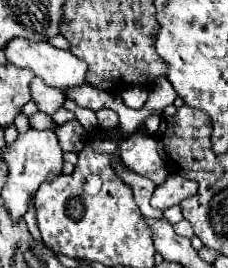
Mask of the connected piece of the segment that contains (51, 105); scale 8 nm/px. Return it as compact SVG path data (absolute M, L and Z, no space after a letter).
M35 76L31 80L31 100L37 104L39 112L45 112L45 114L53 114L57 112L63 102L65 102L65 94L63 90L55 90L53 86L47 86L39 76Z

